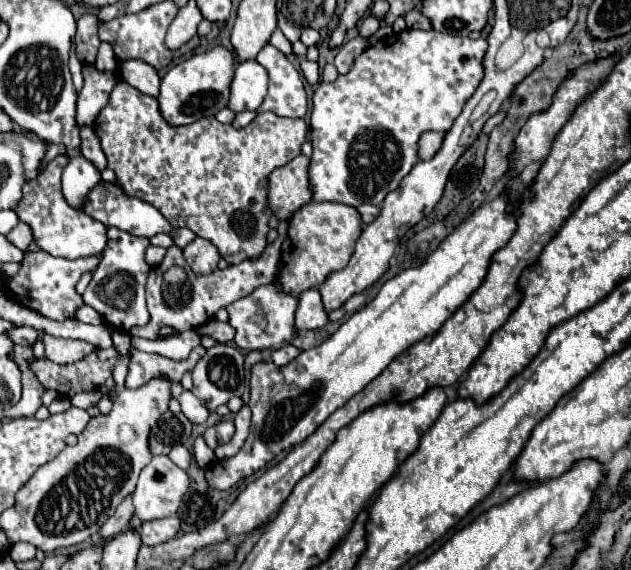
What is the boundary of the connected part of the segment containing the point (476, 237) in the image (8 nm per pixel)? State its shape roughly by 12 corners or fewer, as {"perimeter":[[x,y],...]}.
{"perimeter":[[506,194],[320,346],[250,372],[250,436],[228,490],[304,442],[482,284]]}

